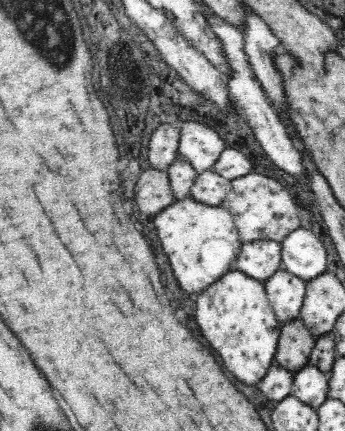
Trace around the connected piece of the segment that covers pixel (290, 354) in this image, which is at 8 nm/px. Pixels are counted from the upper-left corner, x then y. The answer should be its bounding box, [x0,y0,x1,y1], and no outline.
[275,318,316,372]

